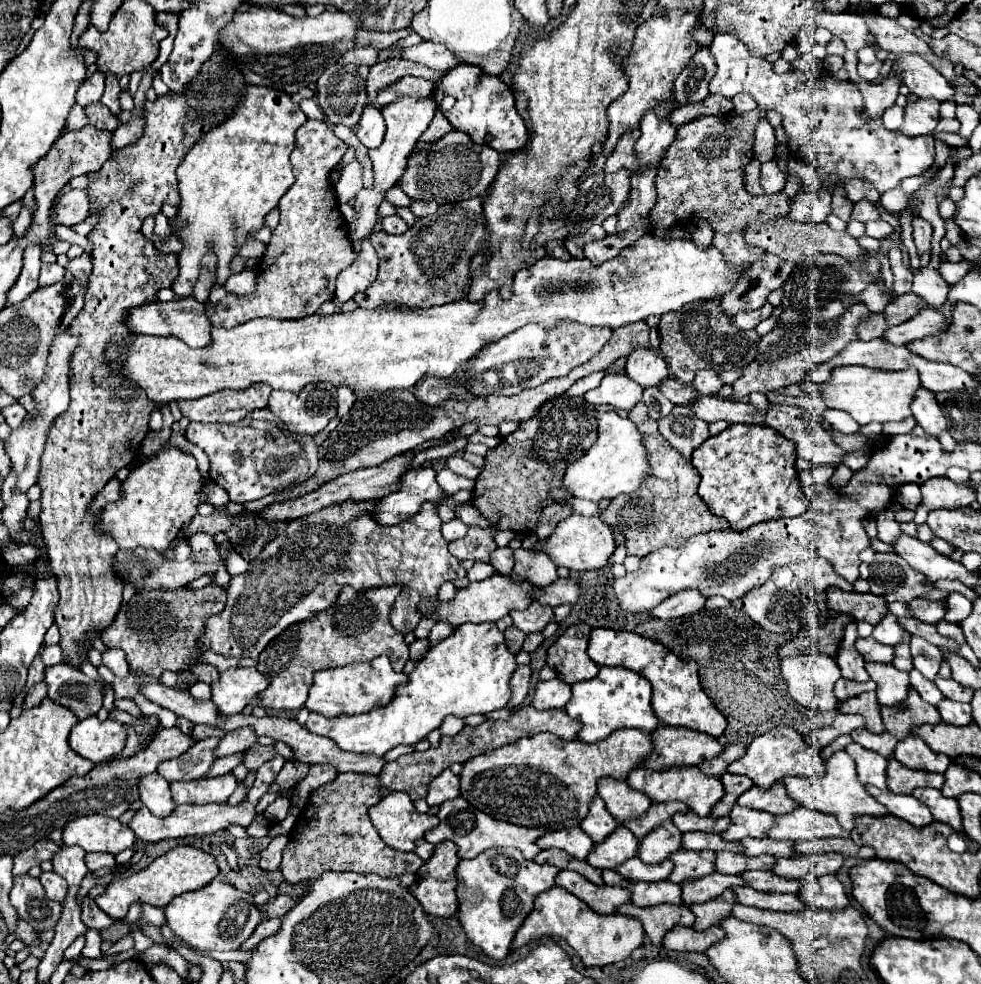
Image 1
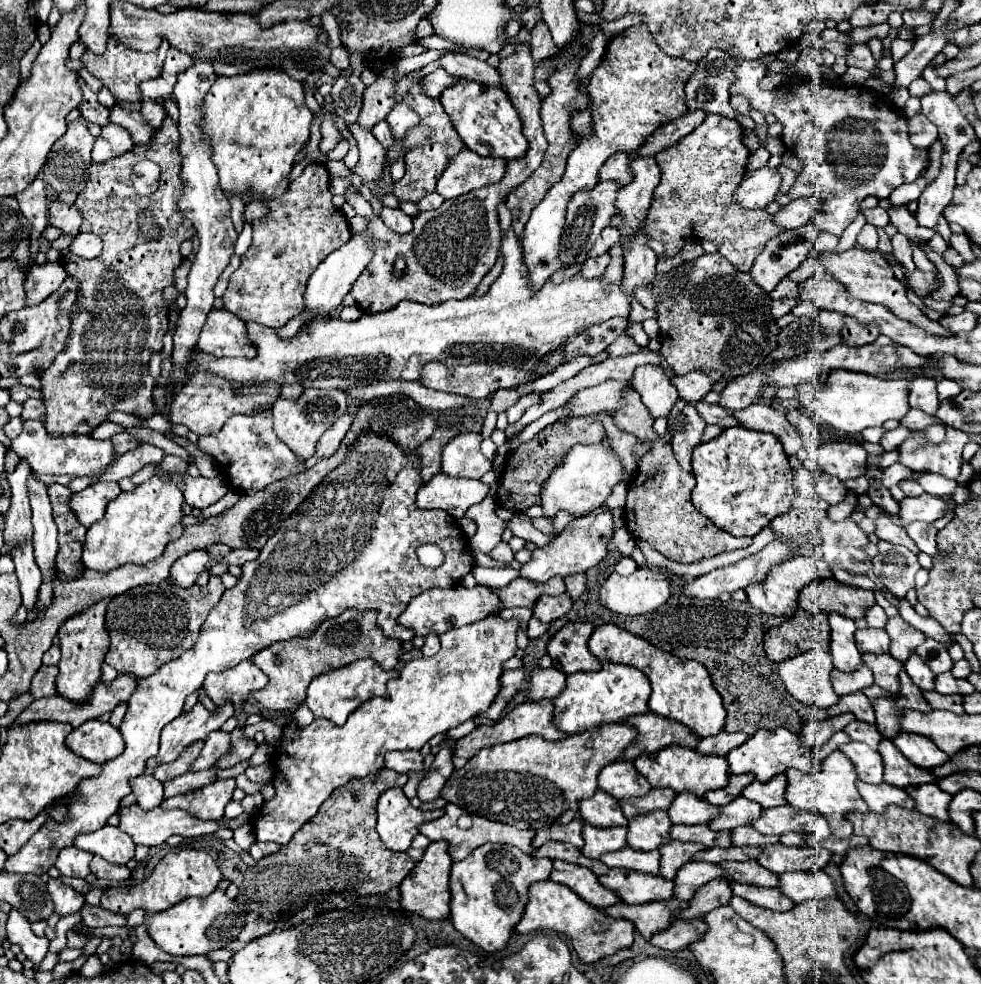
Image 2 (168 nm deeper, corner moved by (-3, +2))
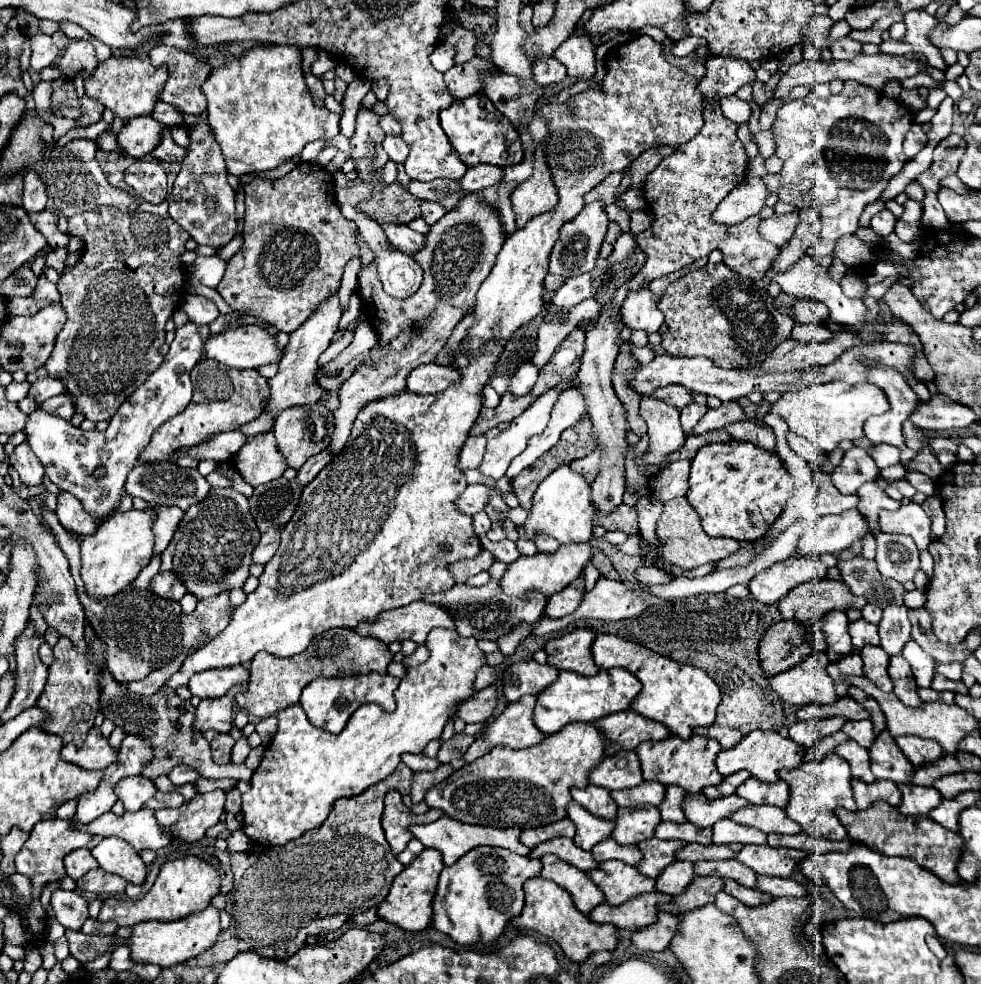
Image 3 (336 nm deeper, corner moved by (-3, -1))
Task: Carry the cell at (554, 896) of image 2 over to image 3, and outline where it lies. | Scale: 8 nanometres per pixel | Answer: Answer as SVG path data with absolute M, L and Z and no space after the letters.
M532 878L532 880L528 880L524 884L524 892L526 892L524 910L520 912L520 916L512 918L510 922L514 926L518 926L518 928L528 928L528 930L534 930L538 934L554 938L570 960L584 962L594 952L614 950L618 946L616 926L612 926L612 924L596 924L588 916L580 914L576 910L574 902L572 902L572 896L564 888L556 886L554 882L548 882L544 878Z

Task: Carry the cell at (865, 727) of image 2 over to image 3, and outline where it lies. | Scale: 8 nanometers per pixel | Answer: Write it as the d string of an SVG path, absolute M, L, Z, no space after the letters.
M848 720L848 722L844 724L842 732L846 732L852 740L856 740L856 742L858 742L860 746L864 746L864 748L870 748L872 742L874 742L874 738L876 738L870 720L860 720L860 722L850 722L850 720Z

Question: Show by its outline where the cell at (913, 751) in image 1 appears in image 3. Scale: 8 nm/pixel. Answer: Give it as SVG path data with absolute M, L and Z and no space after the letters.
M898 736L896 744L914 766L922 766L924 762L936 762L936 758L942 758L944 754L938 742L924 740L918 736Z

